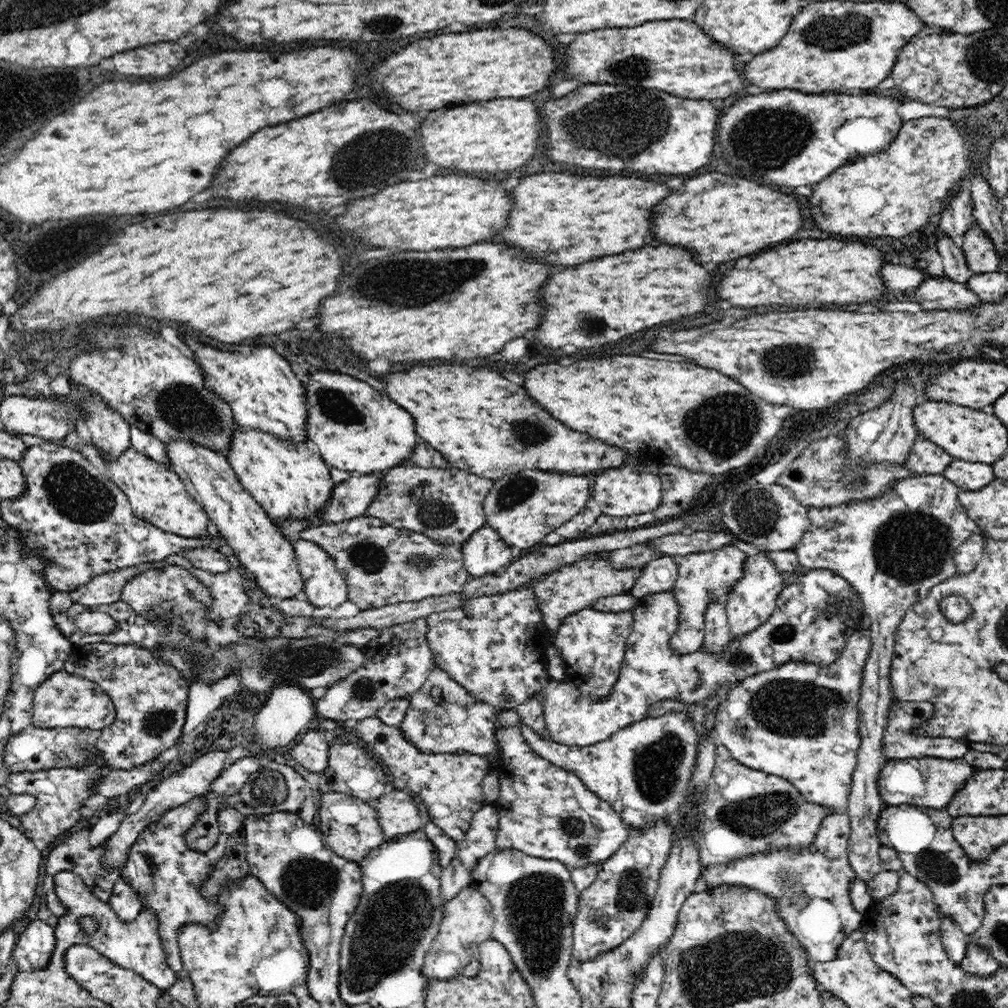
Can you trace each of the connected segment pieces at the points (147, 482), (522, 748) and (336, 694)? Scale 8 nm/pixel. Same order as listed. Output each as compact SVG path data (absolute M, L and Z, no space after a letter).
M134 448L123 455L114 464L108 464L99 459L98 462L103 463L111 470L115 483L131 499L132 508L138 518L142 518L162 530L179 534L184 538L207 540L208 537L213 535L209 532L208 515L188 492L187 486L176 471L166 469L154 460L138 453Z
M516 729L503 730L499 734L503 745L503 757L496 769L500 777L500 795L492 805L498 813L496 844L500 849L516 849L536 858L555 858L569 868L584 866L586 862L601 863L610 858L626 838L623 818L611 804L591 792L574 773L544 760L520 737Z
M414 618L394 626L378 630L376 638L369 639L360 647L364 663L353 670L347 678L326 687L326 694L320 699L313 699L316 714L337 722L362 721L378 717L388 701L400 697L411 698L419 692L438 667L432 648L428 642L431 619Z

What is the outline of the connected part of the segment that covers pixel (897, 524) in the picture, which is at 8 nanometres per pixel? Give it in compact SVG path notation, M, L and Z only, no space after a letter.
M944 474L920 475L900 481L887 496L872 501L842 505L835 509L809 509L810 528L794 550L800 566L809 569L835 570L840 576L847 578L863 600L865 614L871 623L868 628L871 631L871 646L863 669L859 698L859 733L861 734L859 762L853 774L852 790L846 808L851 820L848 861L863 881L872 880L883 871L879 857L883 842L880 840L878 830L879 818L885 806L877 792L877 781L882 764L887 758L882 750L881 740L888 725L890 700L893 696L891 668L897 626L912 603L924 598L932 586L956 575L953 556L957 546L960 546L971 534L980 535L983 530L975 519L970 518L965 506L960 502L960 492L960 487L948 480Z

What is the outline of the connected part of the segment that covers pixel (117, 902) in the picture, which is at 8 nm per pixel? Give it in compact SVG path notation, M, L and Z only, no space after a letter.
M122 876L119 877L114 890L109 905L114 909L114 912L120 915L120 918L126 922L132 922L146 906L149 896L141 890L136 890L133 884L130 884Z

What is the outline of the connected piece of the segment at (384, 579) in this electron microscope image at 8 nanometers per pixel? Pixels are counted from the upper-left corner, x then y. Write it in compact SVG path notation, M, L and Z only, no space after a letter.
M362 515L350 520L311 529L304 529L301 538L313 542L325 550L344 577L348 587L348 598L360 610L379 609L382 606L398 604L399 602L418 602L430 597L458 593L468 582L469 572L463 565L463 555L457 545L442 546L436 544L425 534L412 532L390 526L381 518L372 515Z

